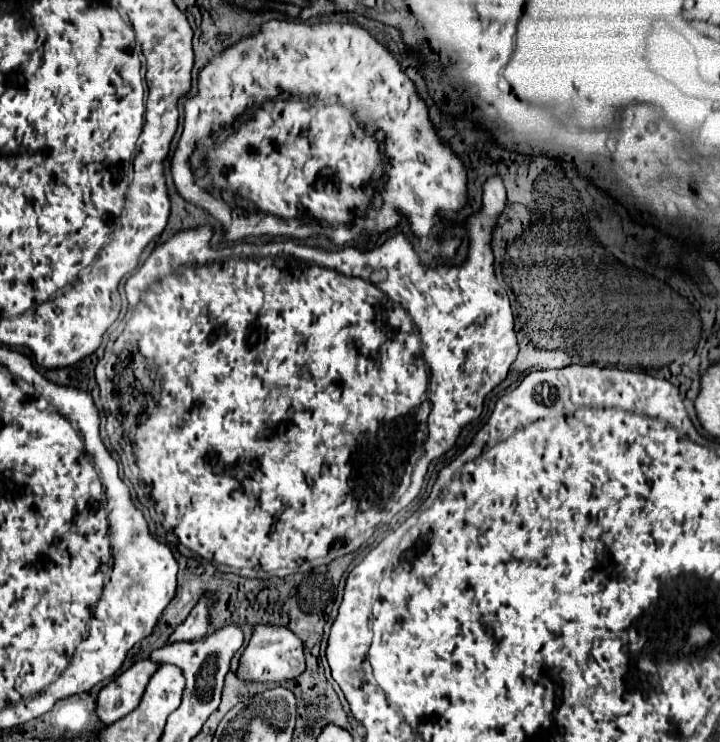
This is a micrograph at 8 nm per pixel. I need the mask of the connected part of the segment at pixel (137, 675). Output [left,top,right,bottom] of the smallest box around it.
[98,659,160,725]

